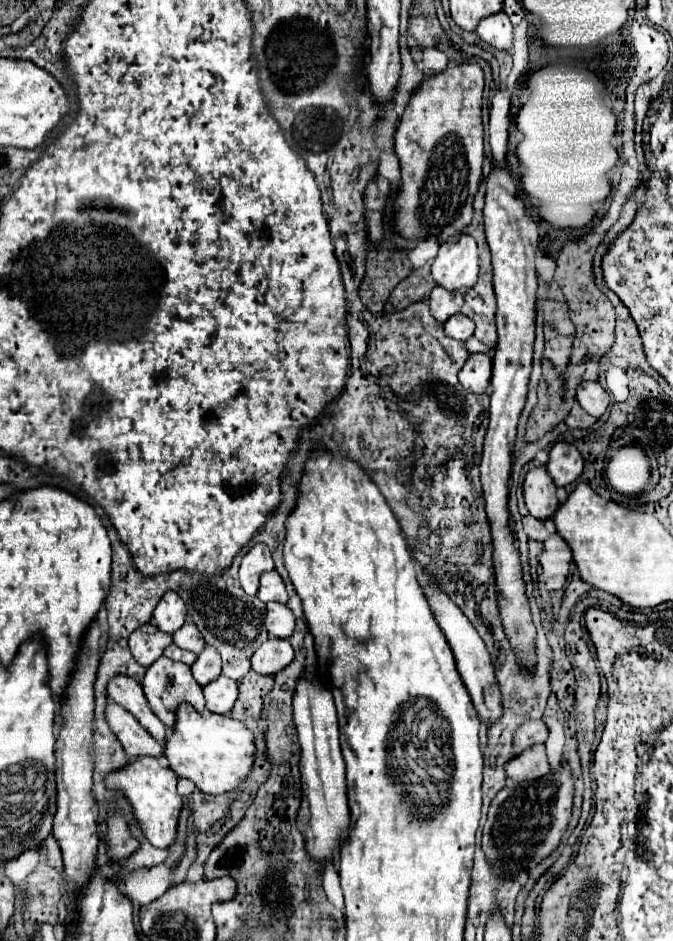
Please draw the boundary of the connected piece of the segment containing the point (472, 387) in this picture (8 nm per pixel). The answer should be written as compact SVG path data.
M474 353L460 369L458 379L466 391L486 393L490 385L490 373L492 373L492 359L484 353Z

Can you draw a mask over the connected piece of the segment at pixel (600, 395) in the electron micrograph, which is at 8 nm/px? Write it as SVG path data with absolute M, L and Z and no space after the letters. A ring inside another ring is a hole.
M584 381L582 385L578 385L576 399L582 405L582 409L594 417L602 417L610 403L608 393L602 389L598 381Z

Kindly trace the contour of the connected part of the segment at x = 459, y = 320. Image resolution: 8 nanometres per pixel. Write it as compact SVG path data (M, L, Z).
M456 313L444 323L444 331L448 337L452 337L456 341L466 341L474 335L474 321L462 313Z

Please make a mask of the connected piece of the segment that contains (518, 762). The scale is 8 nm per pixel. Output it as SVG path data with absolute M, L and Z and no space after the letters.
M534 745L524 749L520 755L514 755L504 763L504 771L506 771L506 777L512 779L514 783L544 777L550 771L544 745Z

